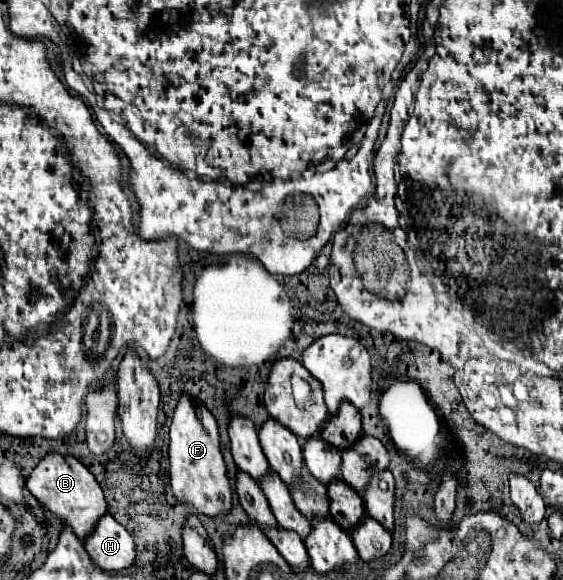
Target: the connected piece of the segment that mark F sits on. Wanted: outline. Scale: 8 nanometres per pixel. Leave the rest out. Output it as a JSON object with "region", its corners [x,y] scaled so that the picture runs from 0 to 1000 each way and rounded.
{"region":[[[332,678],[318,684],[304,729],[304,767],[300,767],[300,816],[304,840],[318,864],[339,871],[350,884],[389,888],[410,878],[410,840],[400,816],[400,798],[389,778],[385,726],[375,709],[343,691]]]}

